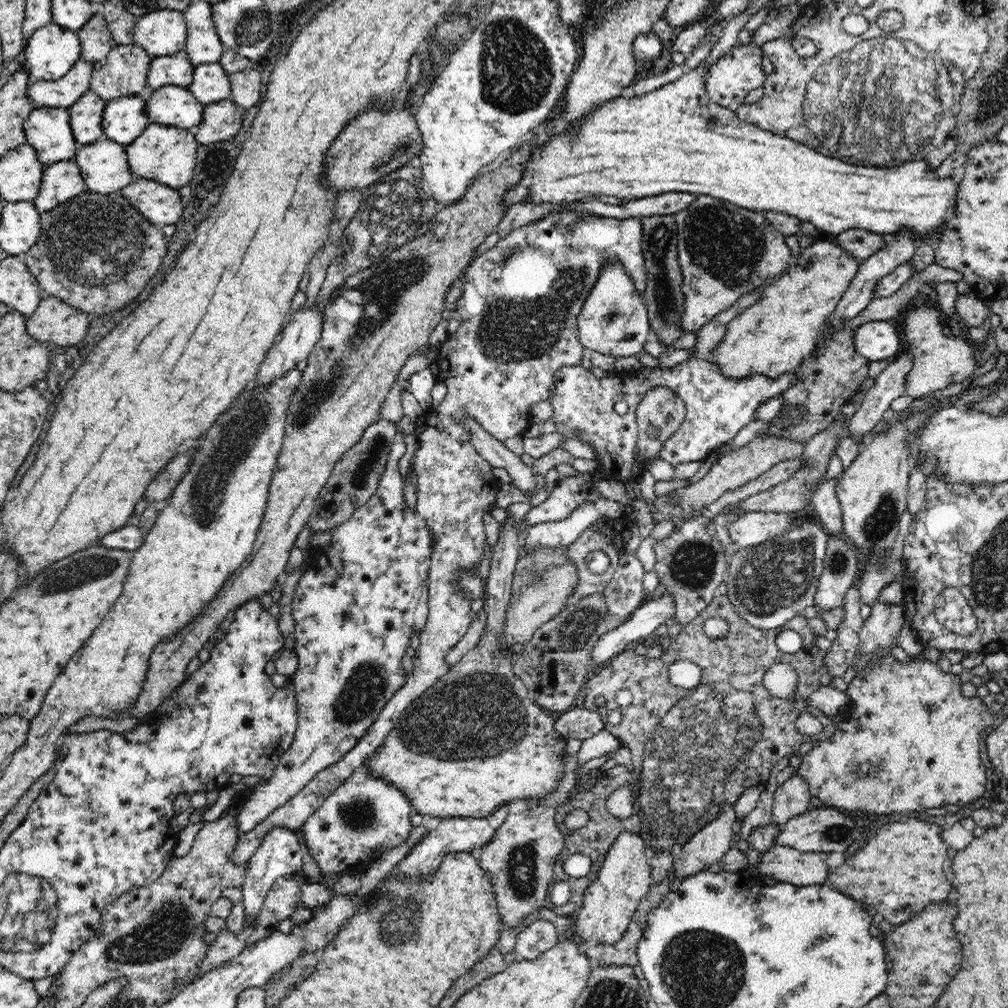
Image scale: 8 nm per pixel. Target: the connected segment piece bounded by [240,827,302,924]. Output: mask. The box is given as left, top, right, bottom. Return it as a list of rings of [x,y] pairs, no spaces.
[[[277,827],[270,830],[260,846],[254,852],[254,856],[248,860],[246,868],[246,878],[240,885],[243,894],[245,922],[256,922],[256,916],[262,908],[266,895],[270,892],[271,886],[277,878],[286,877],[287,875],[300,874],[302,870],[302,848],[298,836],[292,829],[282,829]]]

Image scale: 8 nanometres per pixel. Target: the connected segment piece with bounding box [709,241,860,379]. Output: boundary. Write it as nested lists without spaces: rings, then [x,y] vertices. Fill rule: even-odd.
[[[816,241],[801,249],[796,264],[767,285],[756,304],[730,321],[724,341],[709,359],[728,379],[754,375],[777,379],[793,372],[820,343],[826,320],[856,276],[859,261],[834,242]]]

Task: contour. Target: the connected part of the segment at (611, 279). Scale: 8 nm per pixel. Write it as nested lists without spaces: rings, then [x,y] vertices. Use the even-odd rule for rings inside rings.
[[[612,260],[602,270],[594,288],[584,300],[580,316],[576,320],[578,338],[587,351],[595,351],[615,357],[639,356],[652,337],[648,309],[640,301],[631,277],[624,267]]]

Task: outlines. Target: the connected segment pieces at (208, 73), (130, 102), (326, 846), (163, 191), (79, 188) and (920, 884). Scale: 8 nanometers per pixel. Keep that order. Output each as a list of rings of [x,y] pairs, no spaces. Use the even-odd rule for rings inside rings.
[[[219,63],[195,66],[192,85],[188,88],[204,106],[227,100],[231,96],[229,75]]]
[[[122,96],[108,101],[102,127],[108,140],[130,145],[149,126],[147,101],[140,96]]]
[[[367,764],[361,766],[359,776],[350,775],[324,802],[312,816],[308,817],[302,828],[304,844],[310,856],[316,861],[319,869],[327,876],[334,874],[361,874],[376,860],[384,850],[402,844],[415,828],[410,821],[413,816],[412,805],[404,792],[392,783],[370,773]]]
[[[144,177],[135,178],[128,186],[122,188],[120,193],[152,225],[160,227],[178,222],[185,209],[178,189]]]
[[[76,159],[63,160],[45,167],[33,202],[35,208],[44,214],[86,190]]]
[[[916,818],[908,822],[890,822],[880,828],[868,844],[862,844],[859,852],[847,857],[840,866],[829,867],[825,882],[867,907],[874,906],[876,912],[882,914],[878,914],[879,919],[896,926],[908,922],[922,912],[926,904],[948,898],[952,890],[944,870],[948,844],[940,838],[940,832],[942,828],[938,824]],[[908,900],[916,904],[898,904]]]

